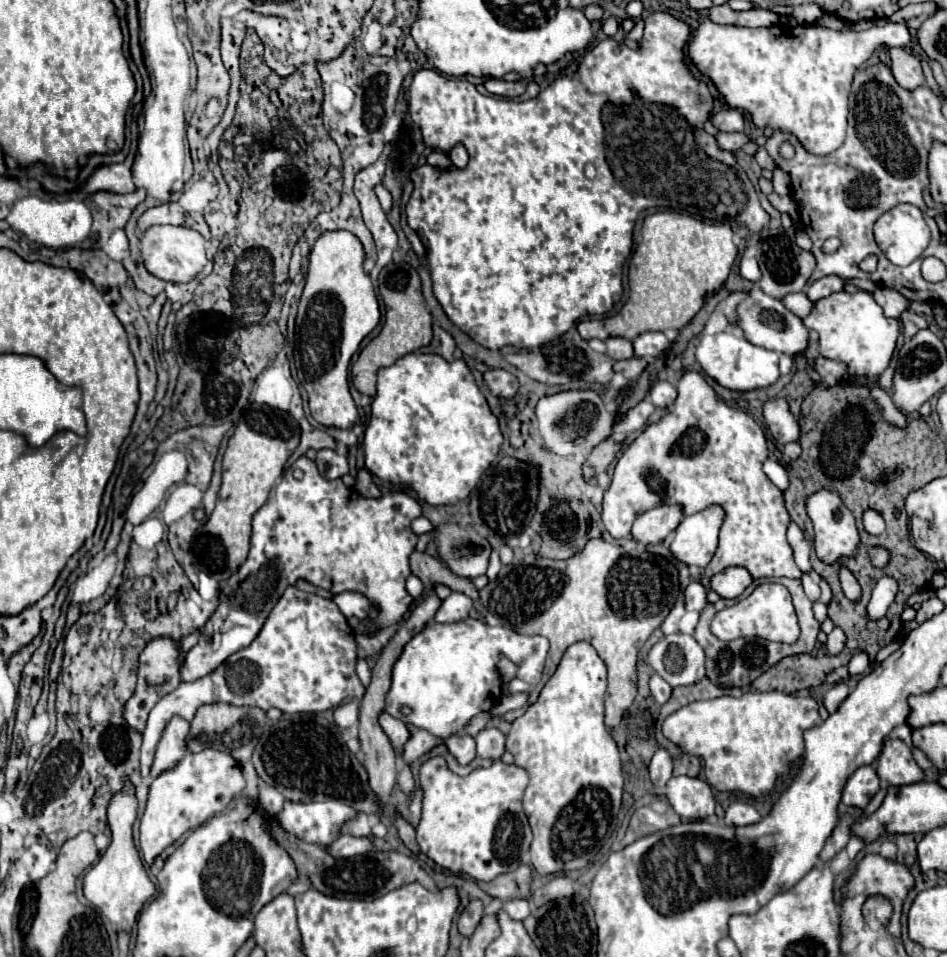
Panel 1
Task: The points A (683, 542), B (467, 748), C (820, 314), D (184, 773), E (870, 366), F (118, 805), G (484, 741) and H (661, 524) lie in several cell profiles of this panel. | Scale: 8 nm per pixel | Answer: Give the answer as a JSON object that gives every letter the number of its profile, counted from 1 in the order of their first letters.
{"A":1,"B":2,"C":3,"D":4,"E":3,"F":5,"G":6,"H":7}

